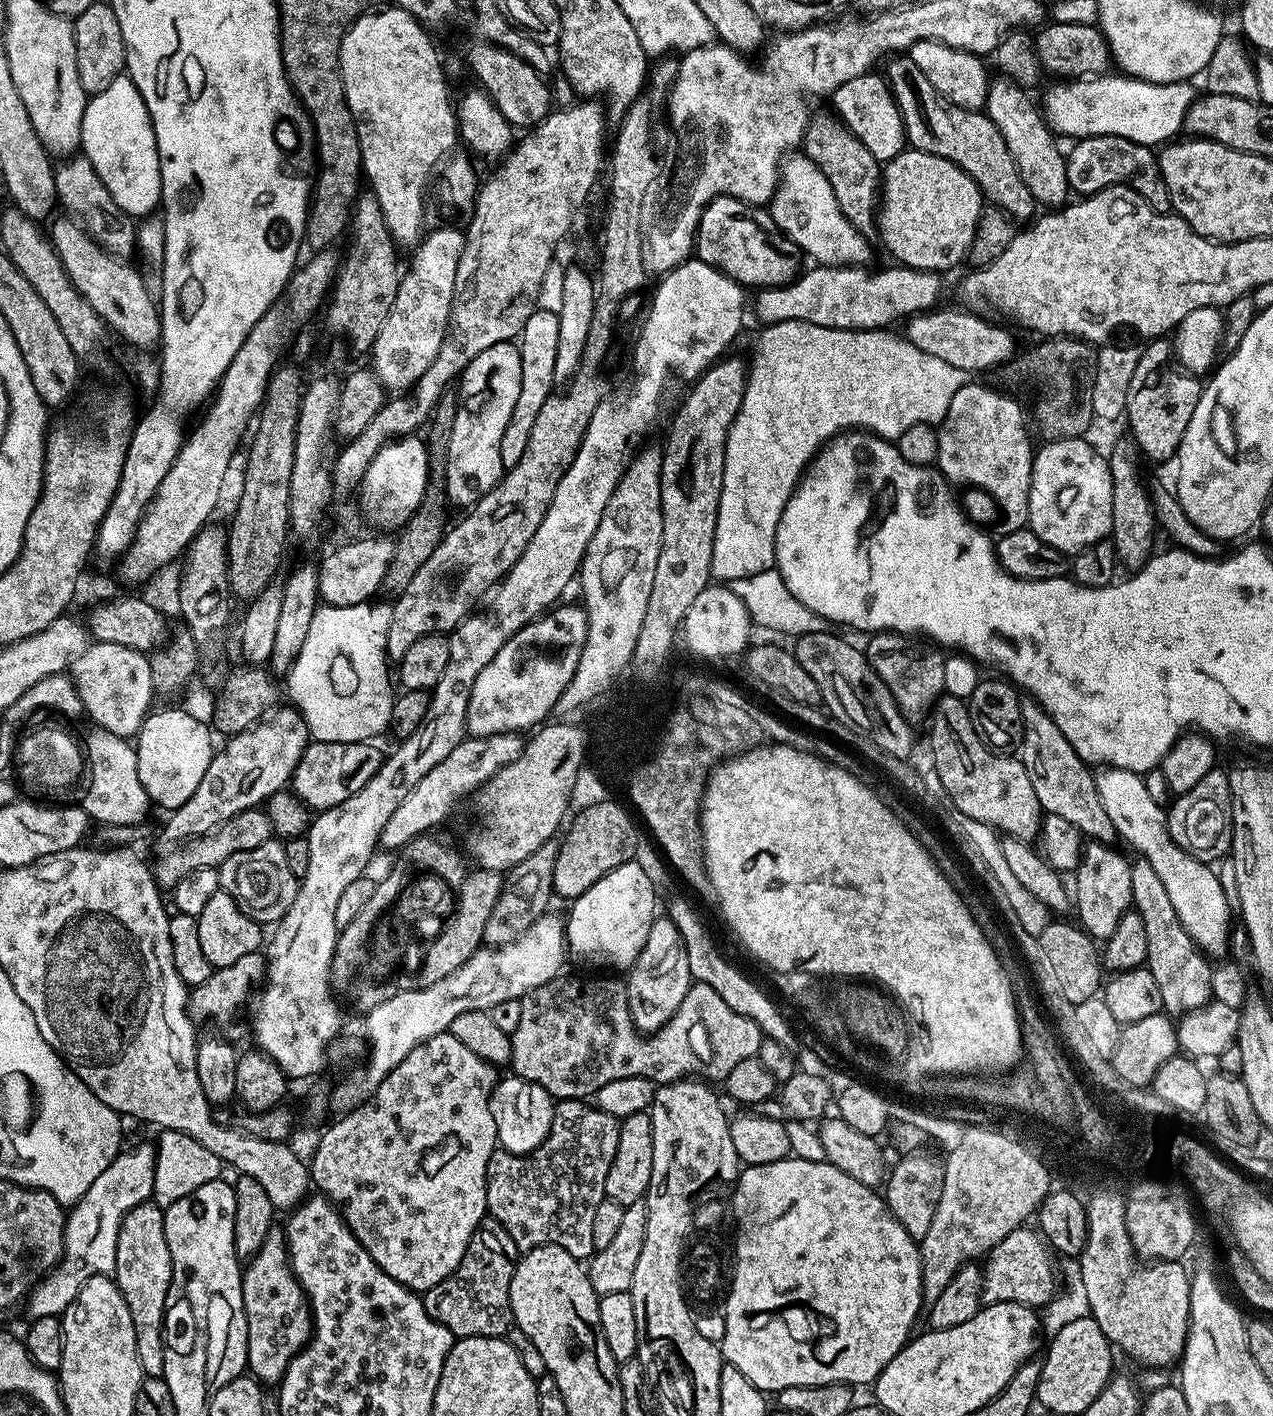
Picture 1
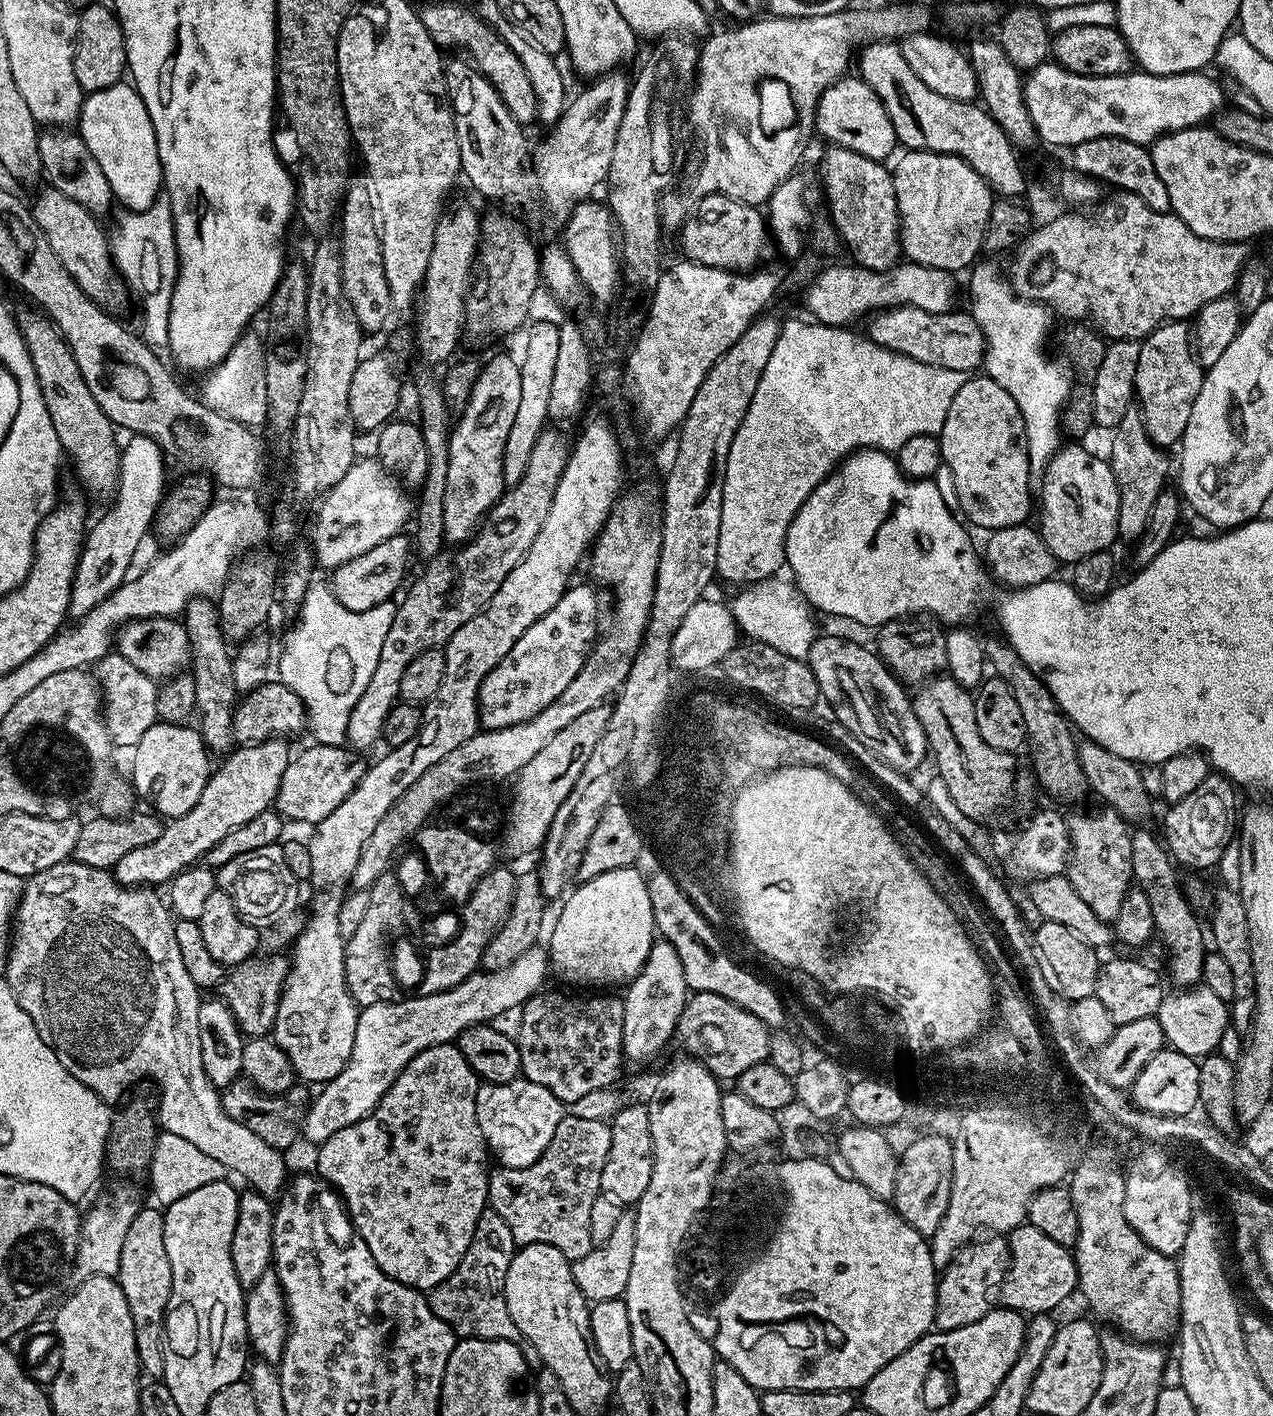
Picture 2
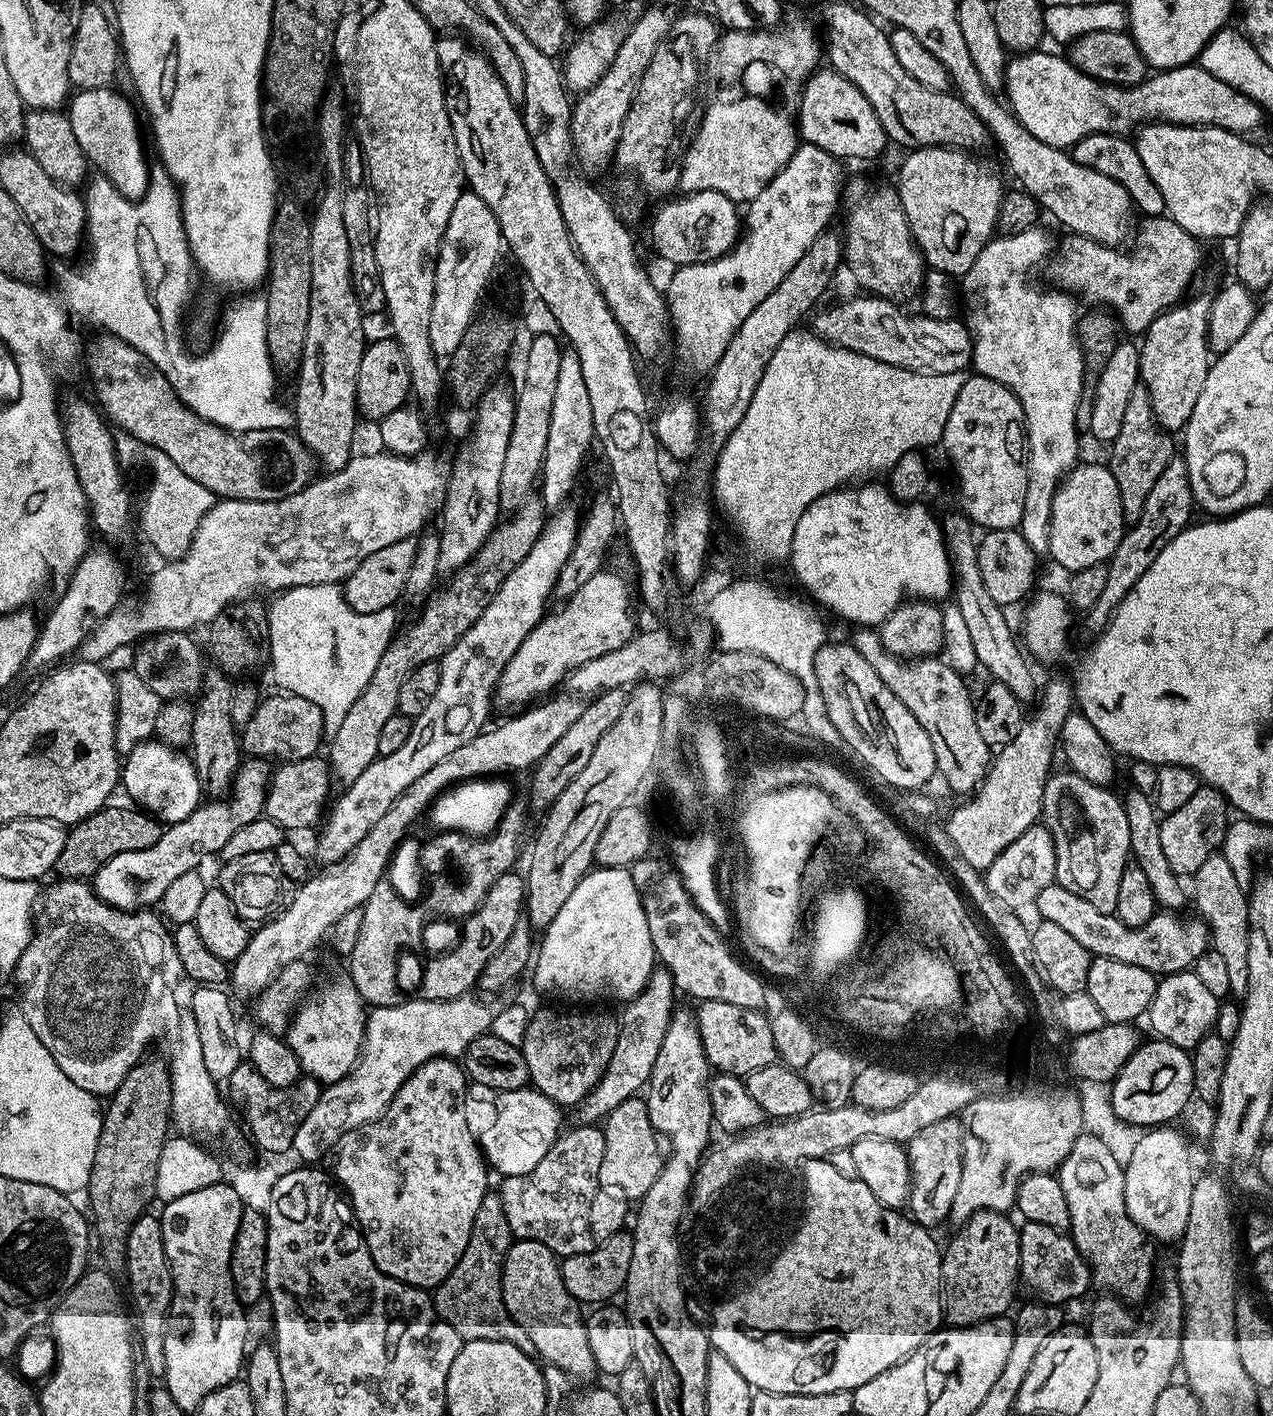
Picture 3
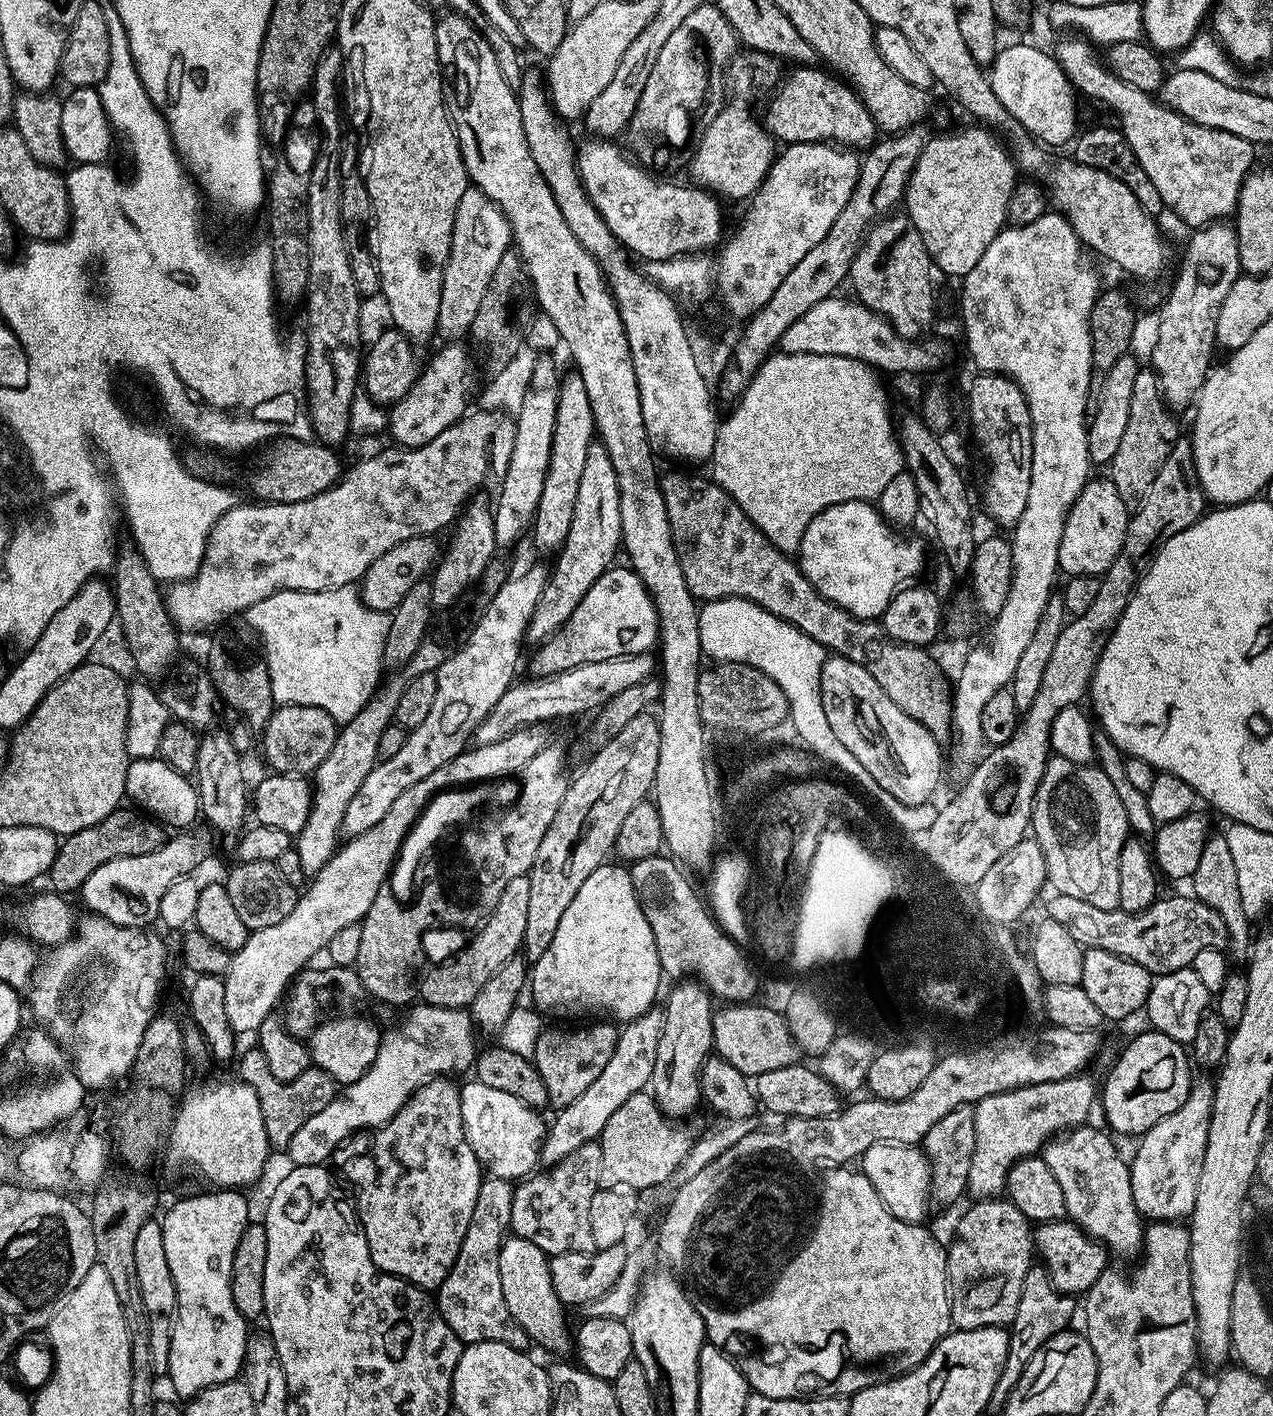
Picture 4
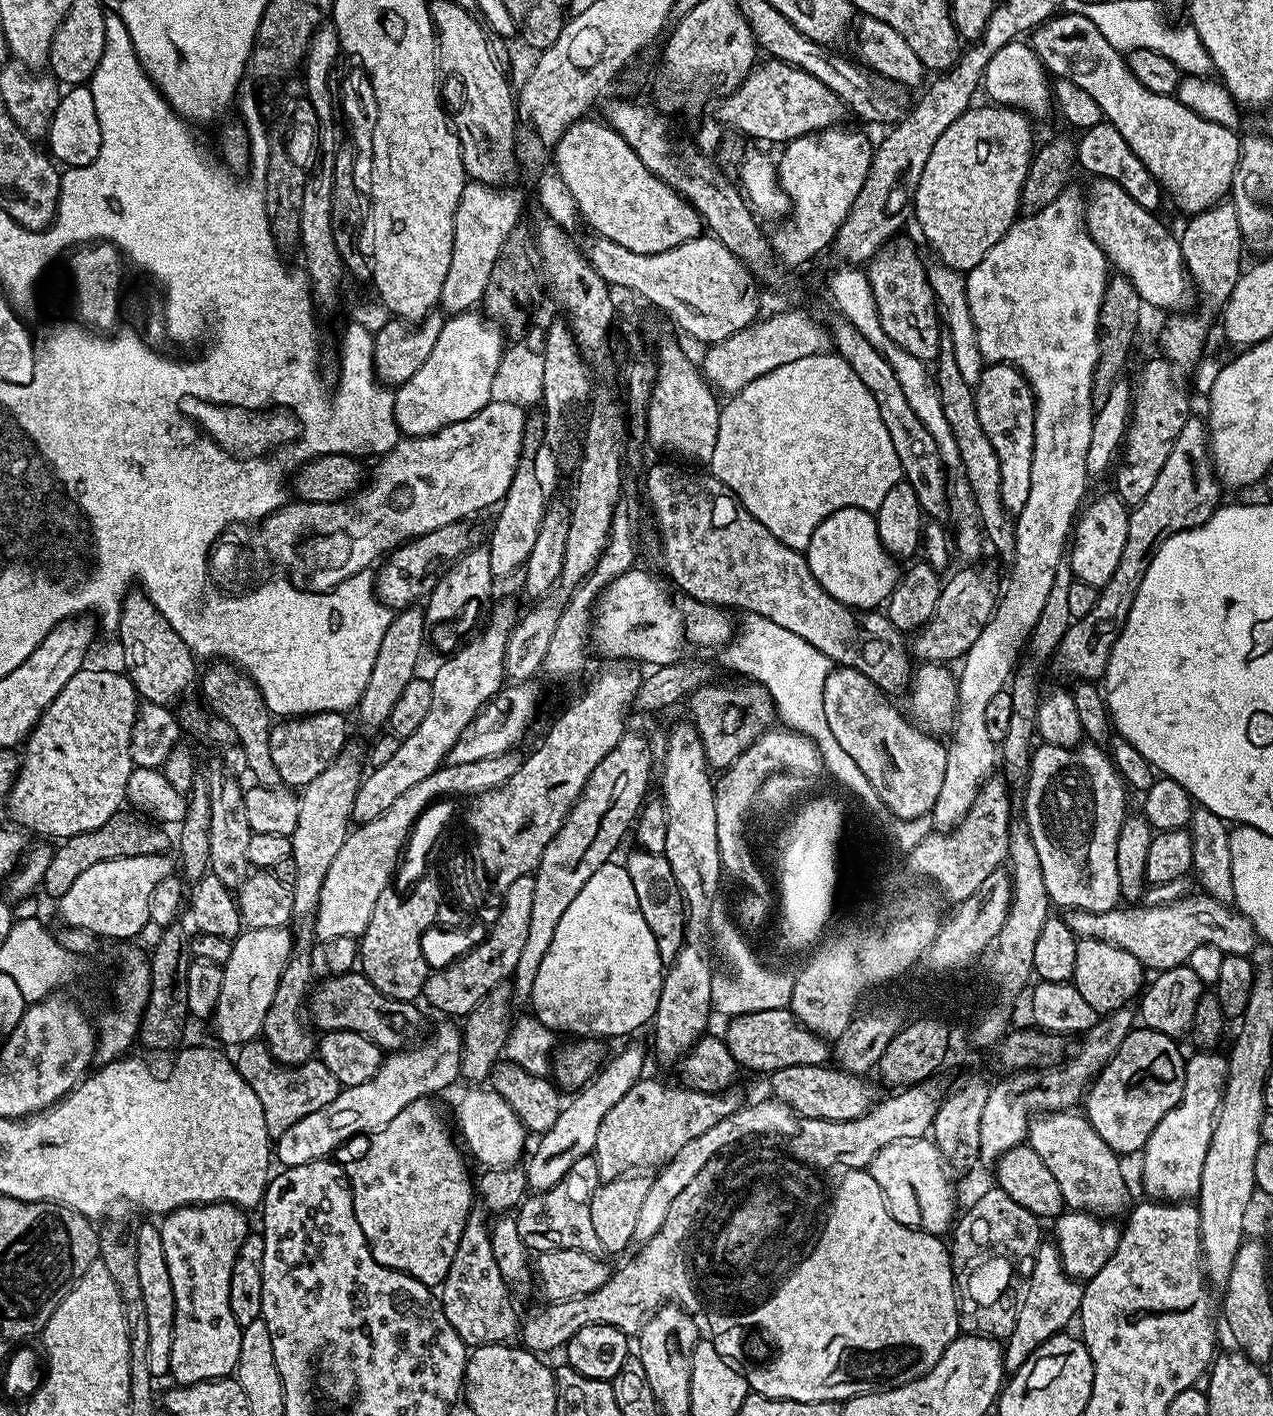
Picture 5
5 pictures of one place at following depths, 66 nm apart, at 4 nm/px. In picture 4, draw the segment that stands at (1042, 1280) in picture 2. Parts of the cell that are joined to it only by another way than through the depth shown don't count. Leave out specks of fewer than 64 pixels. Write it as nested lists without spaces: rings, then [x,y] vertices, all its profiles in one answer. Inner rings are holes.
[[[1067,1218],[1035,1225],[1034,1252],[1039,1263],[1051,1276],[1052,1285],[1067,1296],[1079,1297],[1081,1294],[1087,1294],[1094,1286],[1094,1282],[1098,1282],[1100,1275],[1110,1268],[1108,1249],[1086,1235],[1079,1226]]]

